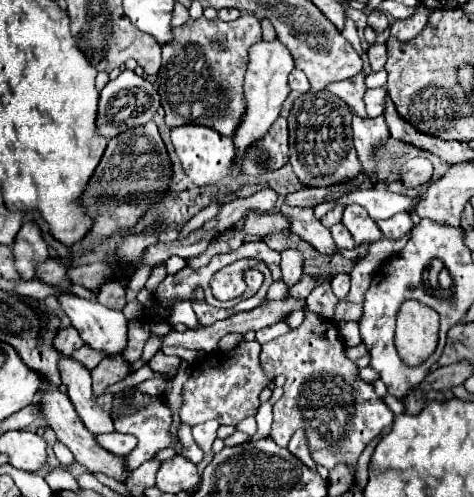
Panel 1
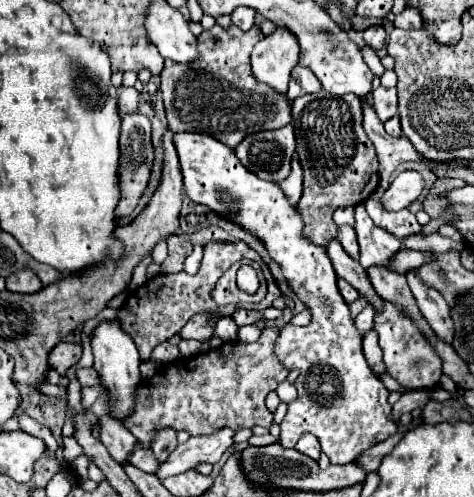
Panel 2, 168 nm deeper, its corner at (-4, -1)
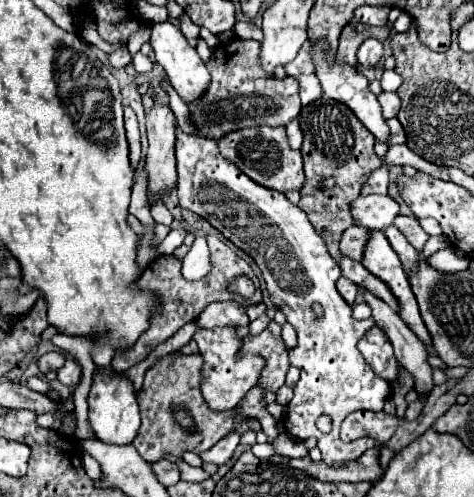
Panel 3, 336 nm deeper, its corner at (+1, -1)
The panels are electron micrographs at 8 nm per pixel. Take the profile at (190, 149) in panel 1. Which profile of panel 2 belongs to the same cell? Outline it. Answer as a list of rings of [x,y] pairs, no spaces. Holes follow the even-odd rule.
[[[198,132],[174,134],[174,144],[178,150],[178,158],[180,158],[186,196],[192,202],[208,206],[214,214],[238,224],[242,230],[256,236],[264,244],[264,248],[270,252],[270,258],[280,266],[282,276],[288,282],[290,290],[312,312],[312,320],[308,326],[292,326],[292,324],[282,326],[282,334],[276,342],[276,354],[280,362],[284,362],[288,370],[292,368],[300,370],[300,376],[296,380],[298,398],[288,404],[288,414],[284,422],[280,424],[282,446],[294,448],[304,432],[312,432],[320,440],[322,452],[330,458],[330,464],[354,462],[364,450],[392,436],[398,426],[392,422],[392,416],[390,416],[392,406],[388,404],[388,390],[382,384],[380,376],[370,370],[362,354],[362,334],[356,330],[348,304],[344,302],[336,286],[338,278],[336,278],[334,266],[324,246],[316,246],[304,236],[304,220],[300,212],[288,202],[280,186],[274,182],[260,180],[256,174],[248,172],[228,146],[224,146],[222,142],[214,140],[208,134],[198,134]]]

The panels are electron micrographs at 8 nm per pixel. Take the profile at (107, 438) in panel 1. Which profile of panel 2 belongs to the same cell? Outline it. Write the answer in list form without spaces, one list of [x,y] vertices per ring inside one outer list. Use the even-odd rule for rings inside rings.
[[[136,448],[136,454],[132,454],[132,464],[148,474],[156,474],[160,468],[160,462],[152,454],[152,450],[144,450],[144,448]]]

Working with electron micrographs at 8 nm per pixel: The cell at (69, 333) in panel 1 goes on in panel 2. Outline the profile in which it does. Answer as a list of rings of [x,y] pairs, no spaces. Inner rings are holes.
[[[60,342],[54,346],[54,350],[50,352],[50,368],[56,370],[60,376],[66,376],[68,368],[72,368],[78,360],[82,358],[82,346],[78,344],[68,344],[68,342]]]

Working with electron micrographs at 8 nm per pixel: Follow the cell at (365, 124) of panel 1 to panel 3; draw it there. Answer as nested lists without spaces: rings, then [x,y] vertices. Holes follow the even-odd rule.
[[[391,118],[391,120],[387,120],[387,126],[391,128],[391,138],[387,138],[387,142],[389,142],[389,146],[391,144],[405,144],[405,130],[403,130],[403,126],[399,124],[399,120],[397,118]]]

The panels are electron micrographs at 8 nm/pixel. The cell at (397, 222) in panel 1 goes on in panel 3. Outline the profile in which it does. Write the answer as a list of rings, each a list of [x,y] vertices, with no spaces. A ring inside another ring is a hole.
[[[399,214],[393,224],[405,234],[405,238],[411,242],[411,246],[413,246],[415,250],[421,250],[423,244],[427,242],[427,238],[429,238],[429,236],[421,230],[417,218],[413,218],[413,216],[403,216],[403,214]]]

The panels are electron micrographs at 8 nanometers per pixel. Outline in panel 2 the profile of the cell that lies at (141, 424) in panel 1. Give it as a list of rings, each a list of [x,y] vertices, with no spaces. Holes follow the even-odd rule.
[[[158,430],[156,438],[152,442],[152,452],[156,454],[156,458],[160,462],[166,462],[176,446],[178,446],[178,440],[176,440],[176,432],[174,430]]]

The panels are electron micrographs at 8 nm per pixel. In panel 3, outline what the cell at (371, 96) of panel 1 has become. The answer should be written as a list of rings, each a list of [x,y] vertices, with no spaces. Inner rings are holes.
[[[381,92],[381,94],[377,96],[377,100],[379,100],[381,108],[383,108],[383,118],[393,118],[393,116],[397,116],[401,102],[399,102],[399,96],[397,96],[395,92]]]

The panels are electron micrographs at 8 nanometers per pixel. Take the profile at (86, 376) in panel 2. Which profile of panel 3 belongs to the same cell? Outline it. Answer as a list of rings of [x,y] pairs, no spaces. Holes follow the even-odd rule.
[[[67,358],[65,366],[57,370],[57,380],[65,386],[77,386],[81,380],[81,366],[73,358]]]

